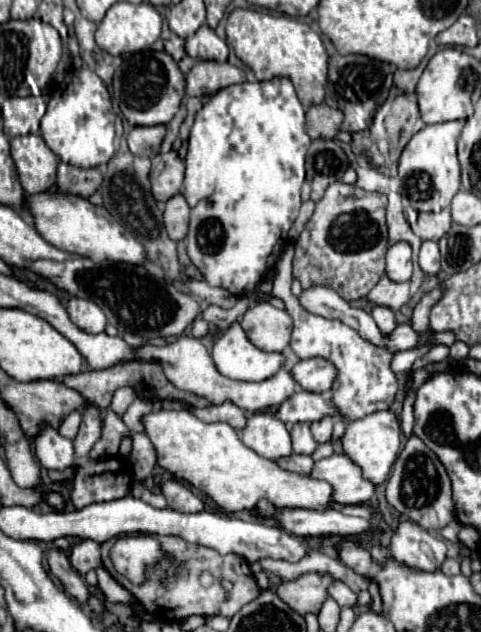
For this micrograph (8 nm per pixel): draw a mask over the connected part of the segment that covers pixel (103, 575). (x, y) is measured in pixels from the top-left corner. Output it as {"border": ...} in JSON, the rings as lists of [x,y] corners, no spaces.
{"border":[[[99,565],[95,571],[97,571],[97,579],[99,579],[99,589],[103,591],[103,595],[105,595],[105,599],[107,599],[109,603],[129,605],[129,603],[135,601],[135,597],[133,597],[121,583],[117,583],[117,581],[107,573],[107,569],[105,569],[103,565]]]}

